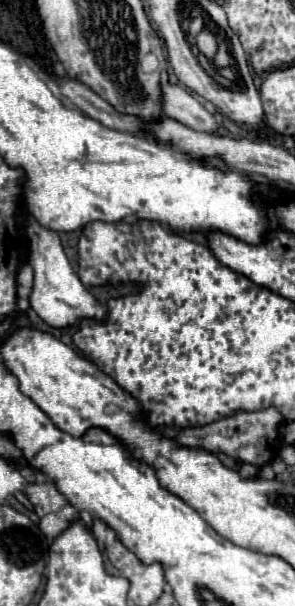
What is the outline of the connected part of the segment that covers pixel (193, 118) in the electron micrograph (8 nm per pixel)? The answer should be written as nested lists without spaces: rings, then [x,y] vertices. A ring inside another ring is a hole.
[[[174,84],[162,86],[162,112],[198,132],[216,132],[218,128],[214,116],[188,90]]]

